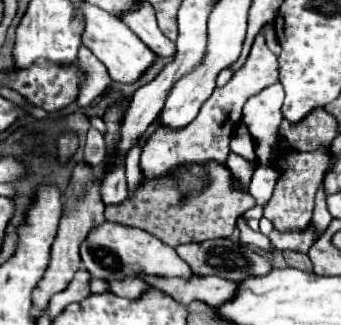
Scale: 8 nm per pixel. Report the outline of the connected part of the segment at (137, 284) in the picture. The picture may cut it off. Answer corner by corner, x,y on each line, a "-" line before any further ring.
108,279
112,293
120,295
120,297
128,297
128,299
136,299
136,295
144,295
144,291
154,289
152,285
144,283
142,279
126,279
126,281
118,281
118,279

